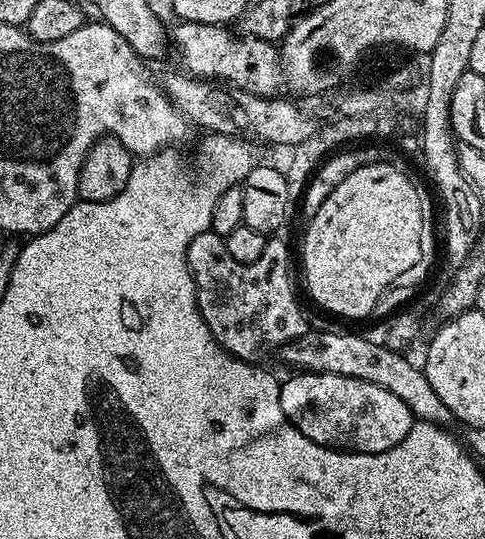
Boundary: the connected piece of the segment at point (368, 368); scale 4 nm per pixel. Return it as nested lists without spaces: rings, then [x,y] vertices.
[[[309,331],[308,335],[301,336],[299,340],[294,340],[290,344],[285,344],[282,349],[284,360],[288,364],[293,364],[293,369],[306,372],[329,372],[330,374],[348,375],[350,378],[365,379],[377,386],[382,386],[385,390],[390,390],[398,398],[406,402],[417,421],[425,420],[431,424],[448,426],[453,423],[454,417],[446,402],[438,398],[434,386],[430,386],[430,378],[426,378],[423,367],[419,363],[411,364],[407,360],[403,351],[394,351],[384,343],[375,344],[372,340],[367,340],[364,336],[355,336],[352,332],[316,332]]]

